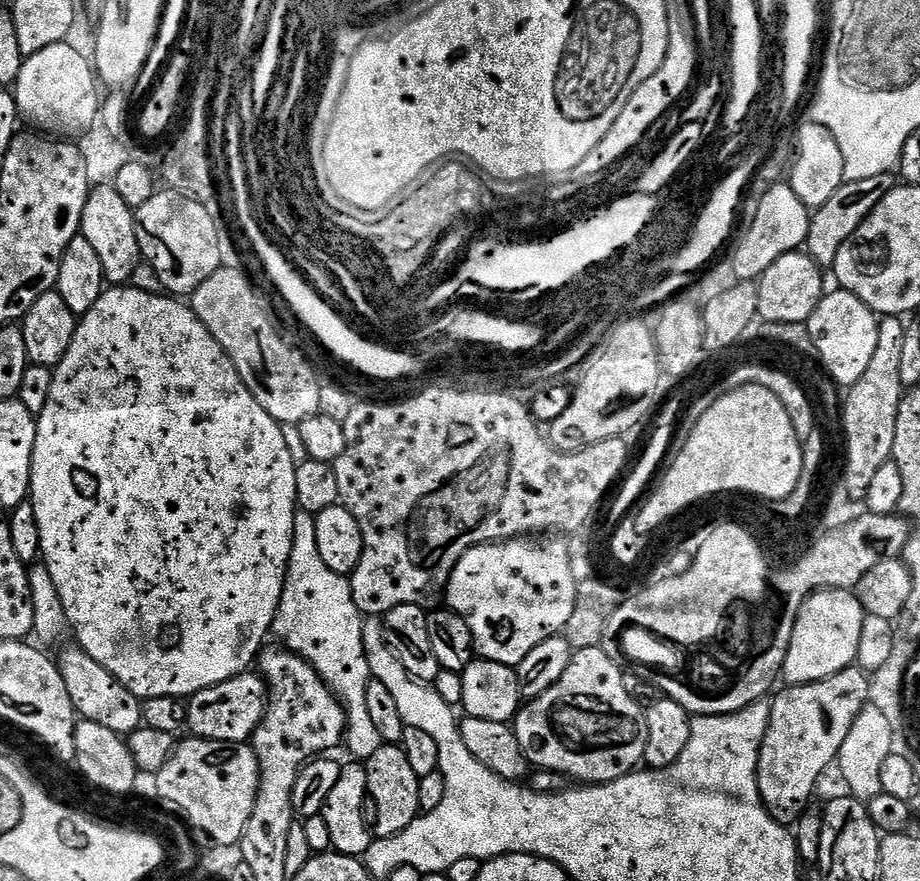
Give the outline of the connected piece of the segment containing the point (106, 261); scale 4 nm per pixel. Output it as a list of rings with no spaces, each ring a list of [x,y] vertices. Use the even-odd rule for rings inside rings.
[[[111,183],[101,188],[93,187],[89,191],[86,210],[82,210],[80,235],[90,242],[91,248],[98,254],[102,262],[102,274],[109,285],[124,286],[131,281],[134,270],[142,263],[136,233],[136,214],[133,208],[122,202],[118,190]]]

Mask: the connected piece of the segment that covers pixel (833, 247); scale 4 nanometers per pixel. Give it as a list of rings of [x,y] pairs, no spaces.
[[[892,172],[878,174],[878,178],[862,178],[862,182],[845,180],[840,189],[827,200],[826,206],[811,213],[806,251],[821,270],[831,269],[835,265],[838,250],[846,246],[846,238],[850,238],[850,234],[854,234],[854,230],[866,222],[874,206],[878,206],[878,202],[882,202],[882,198],[886,198],[889,190],[897,187],[897,184],[897,177]]]

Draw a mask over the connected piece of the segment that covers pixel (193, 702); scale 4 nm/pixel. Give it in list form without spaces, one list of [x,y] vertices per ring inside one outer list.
[[[249,670],[226,682],[218,682],[218,686],[195,692],[187,705],[187,731],[193,737],[242,744],[251,741],[252,735],[260,729],[260,723],[264,721],[264,714],[268,711],[268,685],[255,671]]]

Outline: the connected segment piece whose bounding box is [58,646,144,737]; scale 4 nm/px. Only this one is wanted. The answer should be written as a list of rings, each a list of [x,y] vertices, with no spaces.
[[[73,646],[66,649],[58,656],[58,663],[62,682],[66,682],[66,694],[70,694],[70,702],[83,719],[98,722],[98,726],[106,726],[106,730],[114,730],[122,737],[127,737],[129,732],[141,727],[144,719],[141,700],[130,694],[130,690],[126,690],[126,686],[122,686],[122,682],[118,682],[110,670],[94,662],[94,658],[90,658],[83,648]]]

